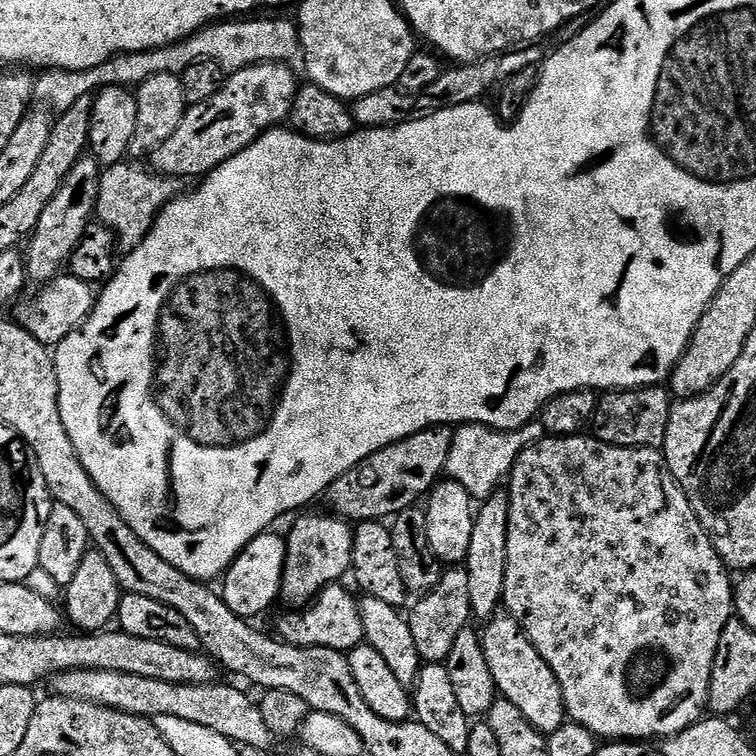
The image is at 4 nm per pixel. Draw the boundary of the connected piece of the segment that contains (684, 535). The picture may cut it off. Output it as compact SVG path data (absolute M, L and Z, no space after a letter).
M591 434L548 436L531 444L516 459L506 491L510 498L510 526L506 542L506 586L502 604L522 626L530 642L534 642L534 650L546 658L546 666L554 670L554 678L558 678L558 686L562 686L567 719L571 723L581 724L604 742L663 742L697 724L708 708L708 691L718 638L726 622L734 616L734 580L728 577L728 565L718 550L714 550L686 494L680 489L680 483L672 477L663 451L610 446Z

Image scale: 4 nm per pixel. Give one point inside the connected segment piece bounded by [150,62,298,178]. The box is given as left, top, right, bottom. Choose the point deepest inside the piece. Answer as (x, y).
(262, 96)

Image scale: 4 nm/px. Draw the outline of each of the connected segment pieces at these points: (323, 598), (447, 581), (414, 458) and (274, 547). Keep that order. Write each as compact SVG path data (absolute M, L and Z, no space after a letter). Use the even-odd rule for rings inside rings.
M337 582L326 586L303 610L288 610L288 613L277 622L275 635L285 644L303 648L329 648L345 654L359 644L365 643L360 600L352 597L342 585L343 583Z
M452 566L441 571L438 586L419 597L415 603L411 605L412 613L407 613L406 619L410 634L414 634L414 643L418 645L421 661L424 664L444 664L458 634L462 634L462 630L469 627L474 620L470 606L470 574L467 567Z
M448 426L427 428L370 454L370 458L355 464L328 487L329 509L349 522L384 522L419 505L445 475L452 434L453 429Z
M269 530L254 537L238 554L238 558L234 558L234 562L222 577L222 595L226 606L230 606L234 614L253 618L252 616L262 615L272 603L277 603L286 566L287 549L287 539L281 533L279 536L276 530Z

